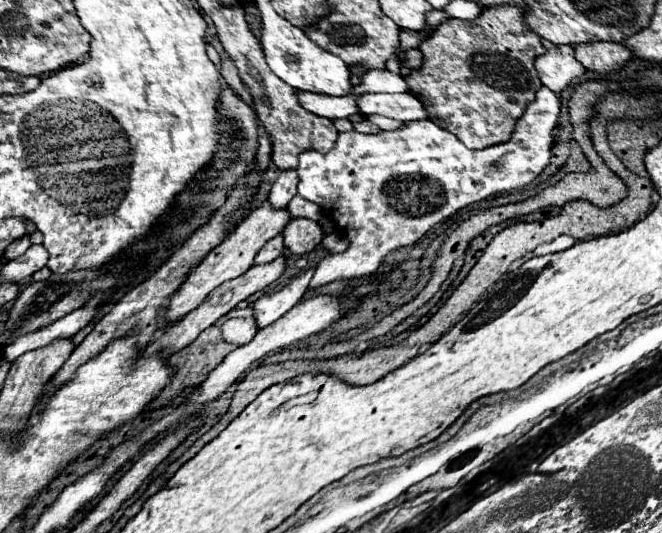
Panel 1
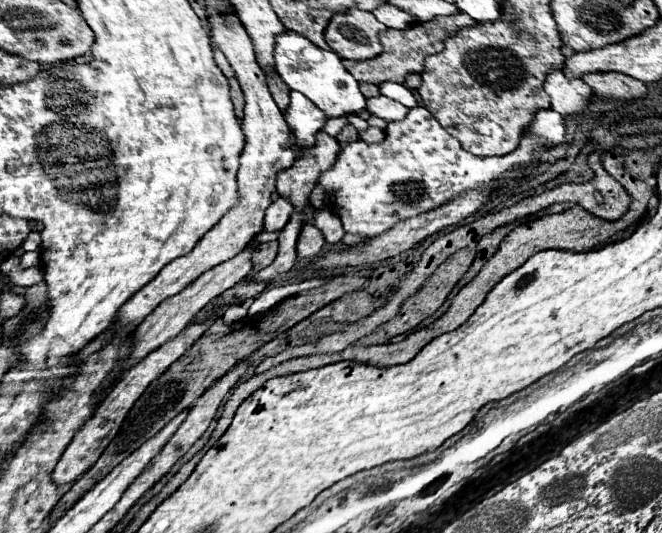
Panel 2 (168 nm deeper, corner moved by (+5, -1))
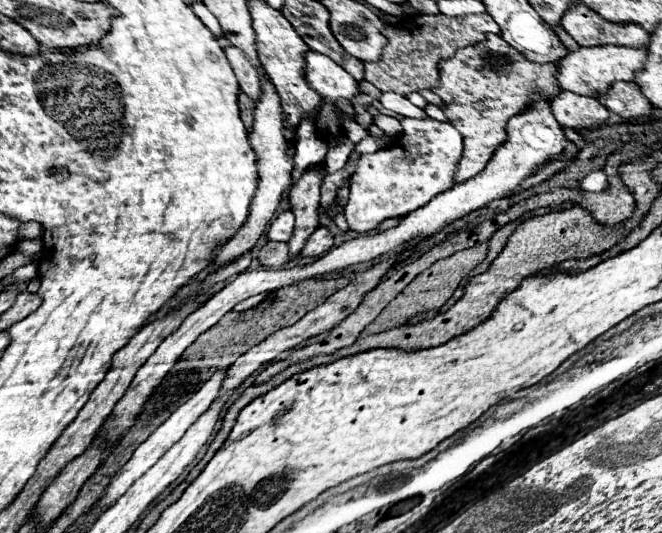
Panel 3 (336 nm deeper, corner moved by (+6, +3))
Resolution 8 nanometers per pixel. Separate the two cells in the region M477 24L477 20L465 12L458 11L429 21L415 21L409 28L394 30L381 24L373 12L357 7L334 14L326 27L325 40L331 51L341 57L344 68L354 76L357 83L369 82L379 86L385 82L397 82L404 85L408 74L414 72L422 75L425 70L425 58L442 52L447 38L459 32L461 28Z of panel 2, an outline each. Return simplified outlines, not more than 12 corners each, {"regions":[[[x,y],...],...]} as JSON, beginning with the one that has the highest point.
{"regions":[[[373,12],[330,19],[325,40],[341,59],[371,60],[387,30]],[[465,12],[380,33],[371,60],[341,59],[357,83],[404,85],[447,38],[479,24]]]}

